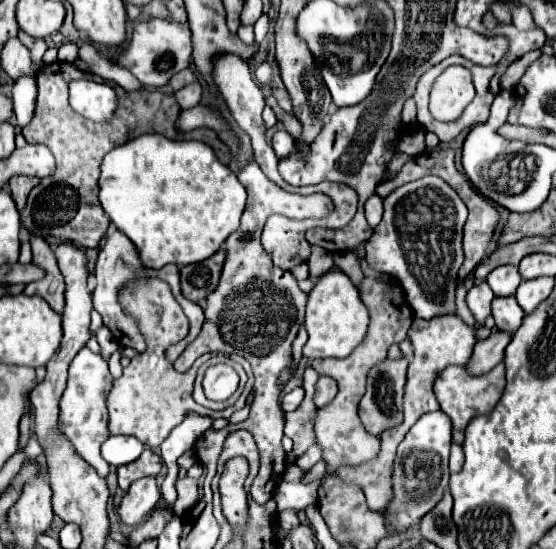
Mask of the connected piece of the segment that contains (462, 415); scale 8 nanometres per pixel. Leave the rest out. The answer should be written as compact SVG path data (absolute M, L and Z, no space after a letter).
M499 363L497 367L493 367L489 373L485 375L471 375L465 367L447 367L439 373L439 379L433 385L435 397L439 401L441 411L451 419L453 423L453 443L463 445L463 437L465 437L465 427L467 423L475 417L475 415L487 415L493 411L493 407L497 405L501 393L505 387L505 365Z

